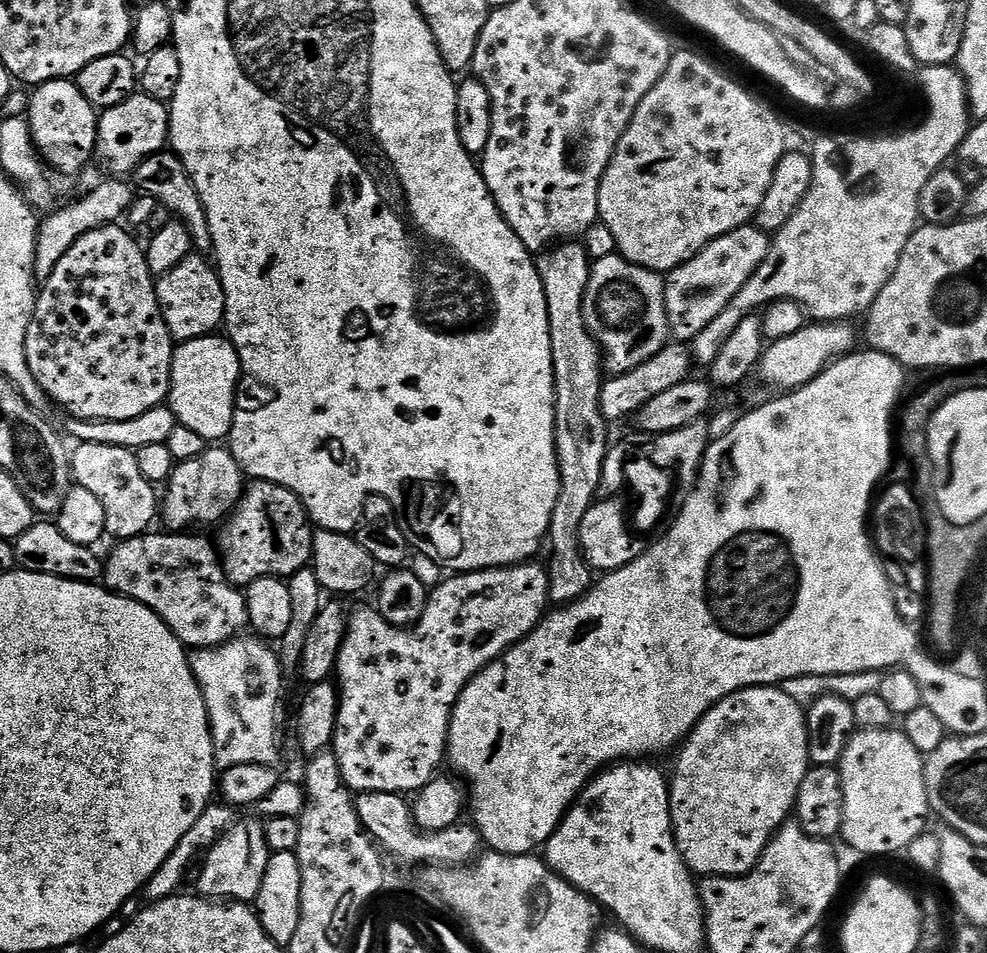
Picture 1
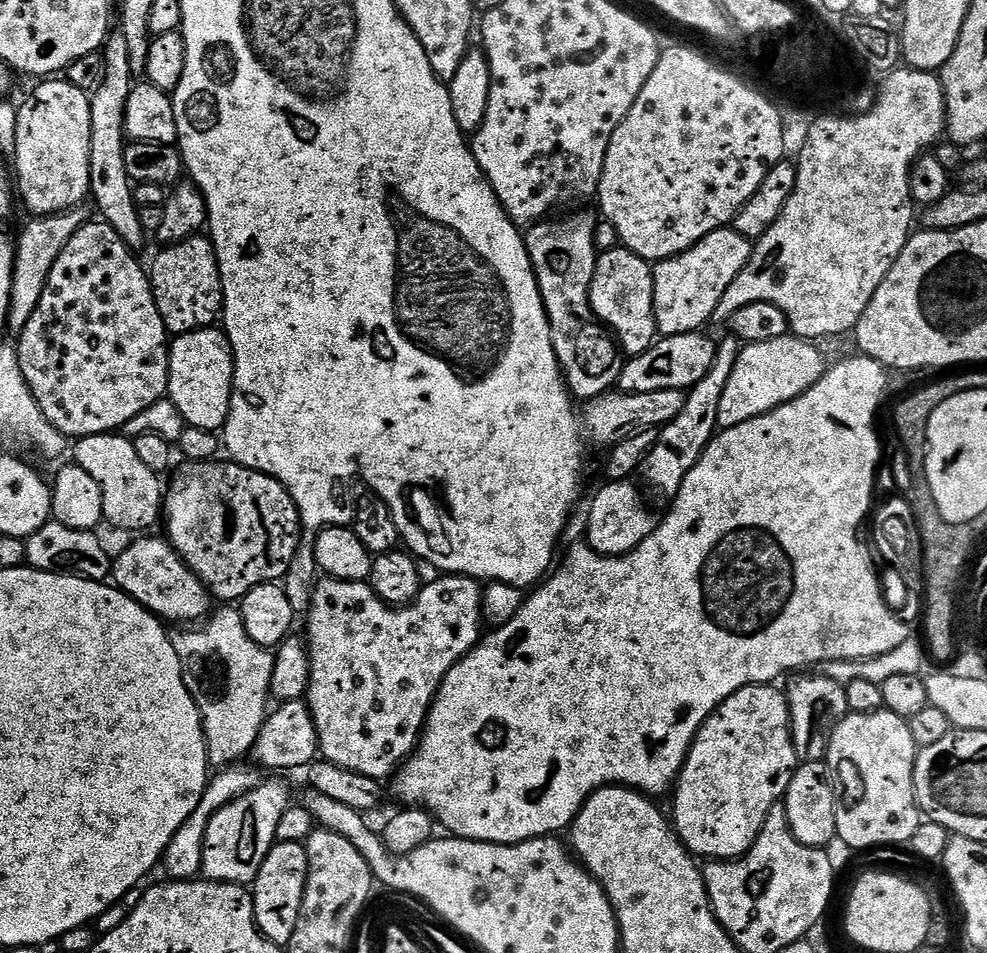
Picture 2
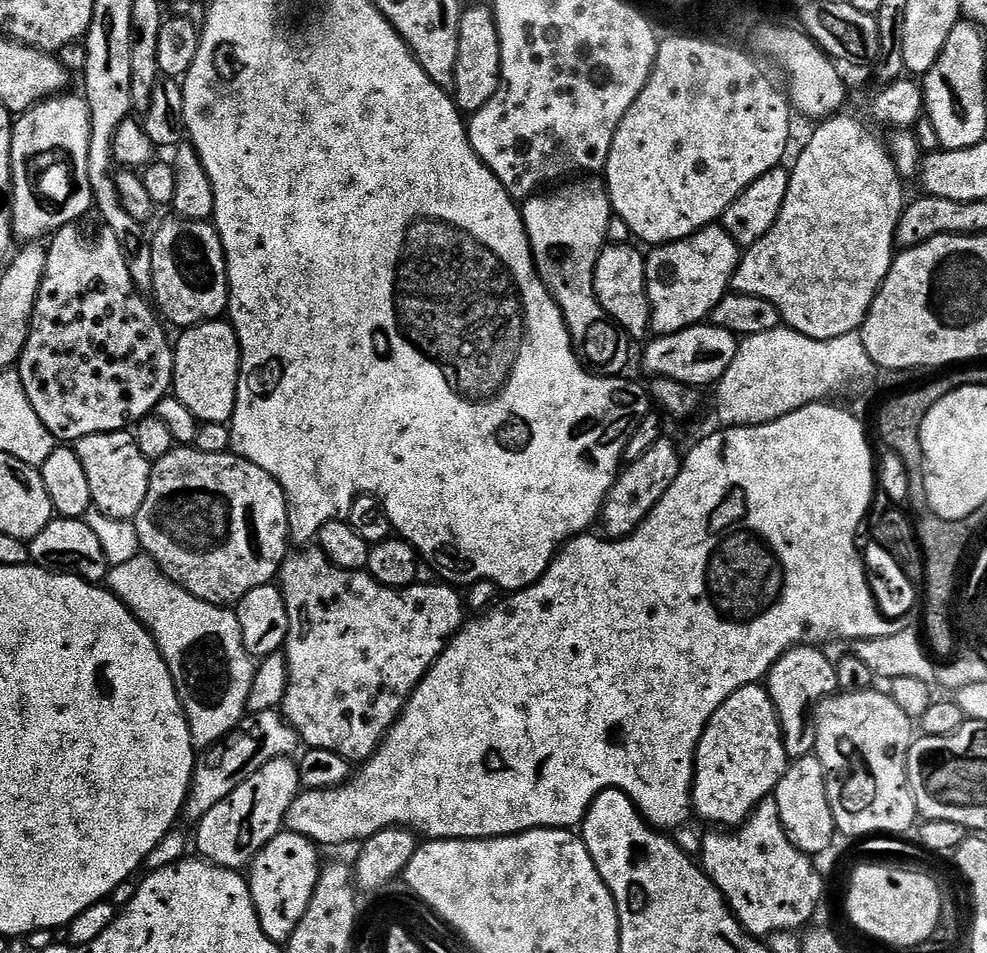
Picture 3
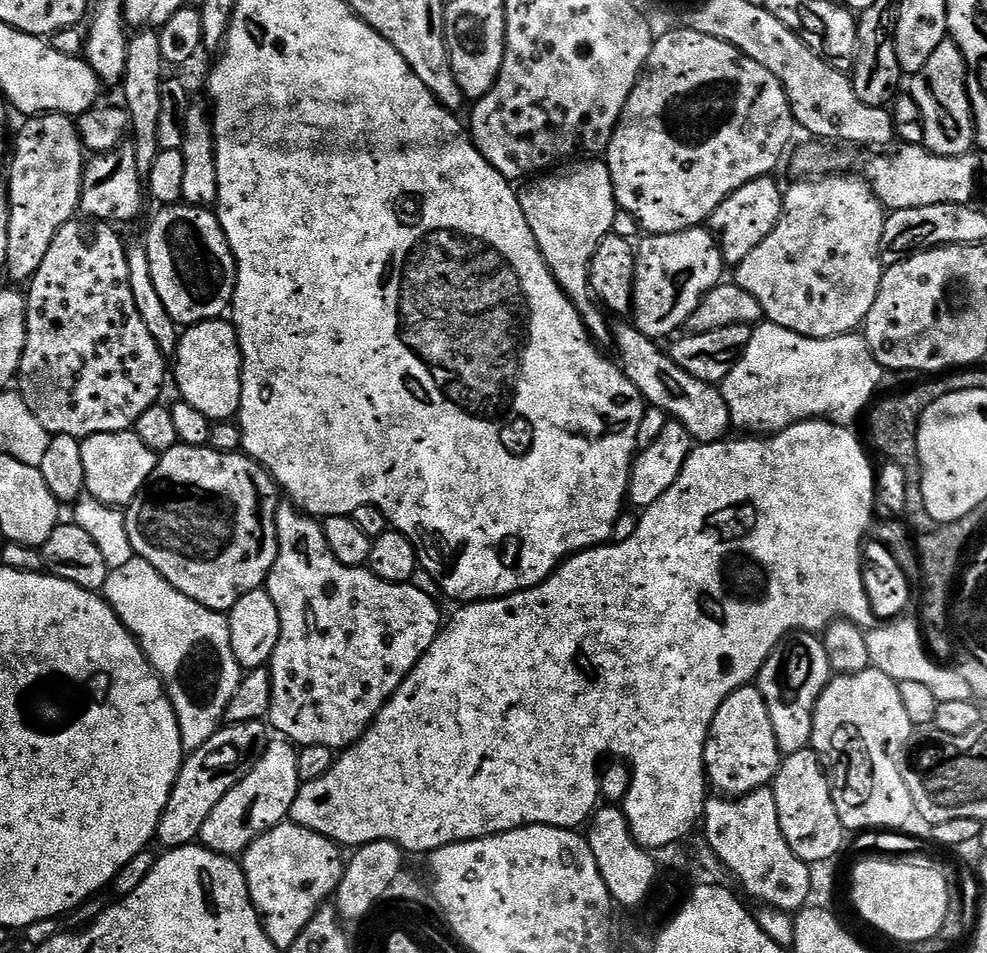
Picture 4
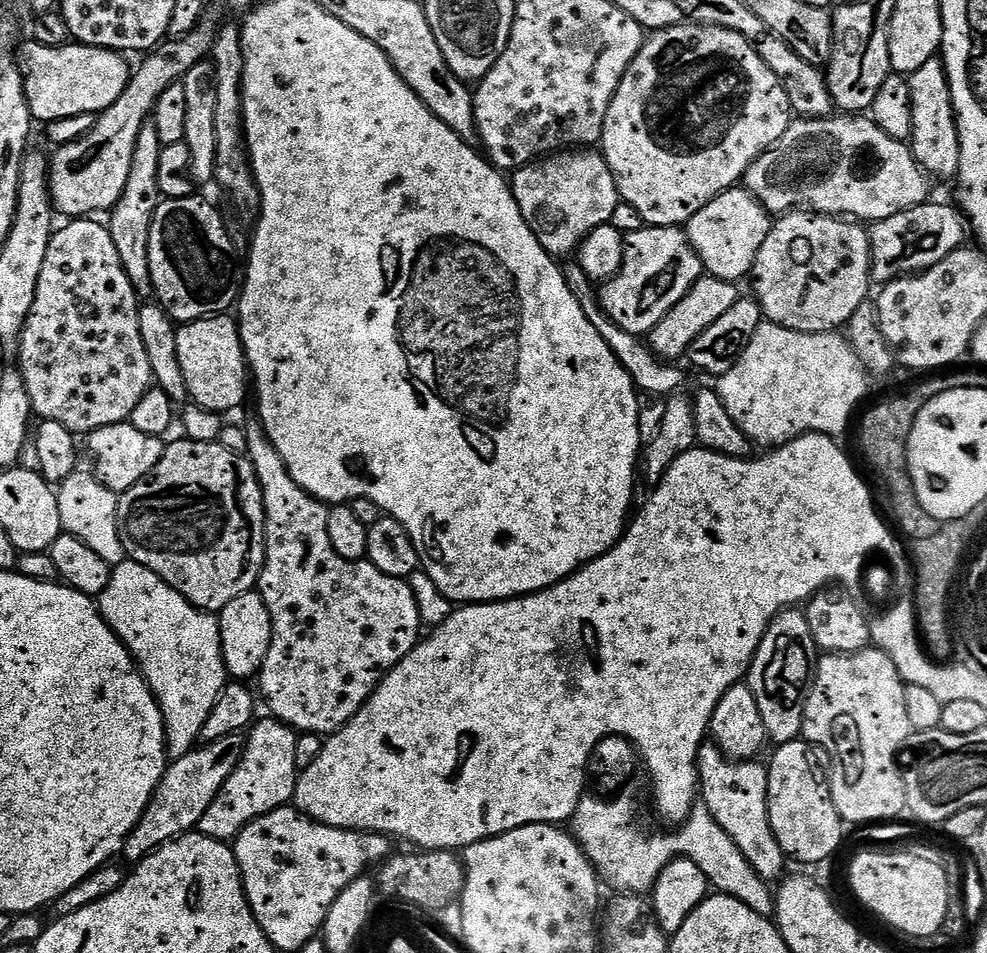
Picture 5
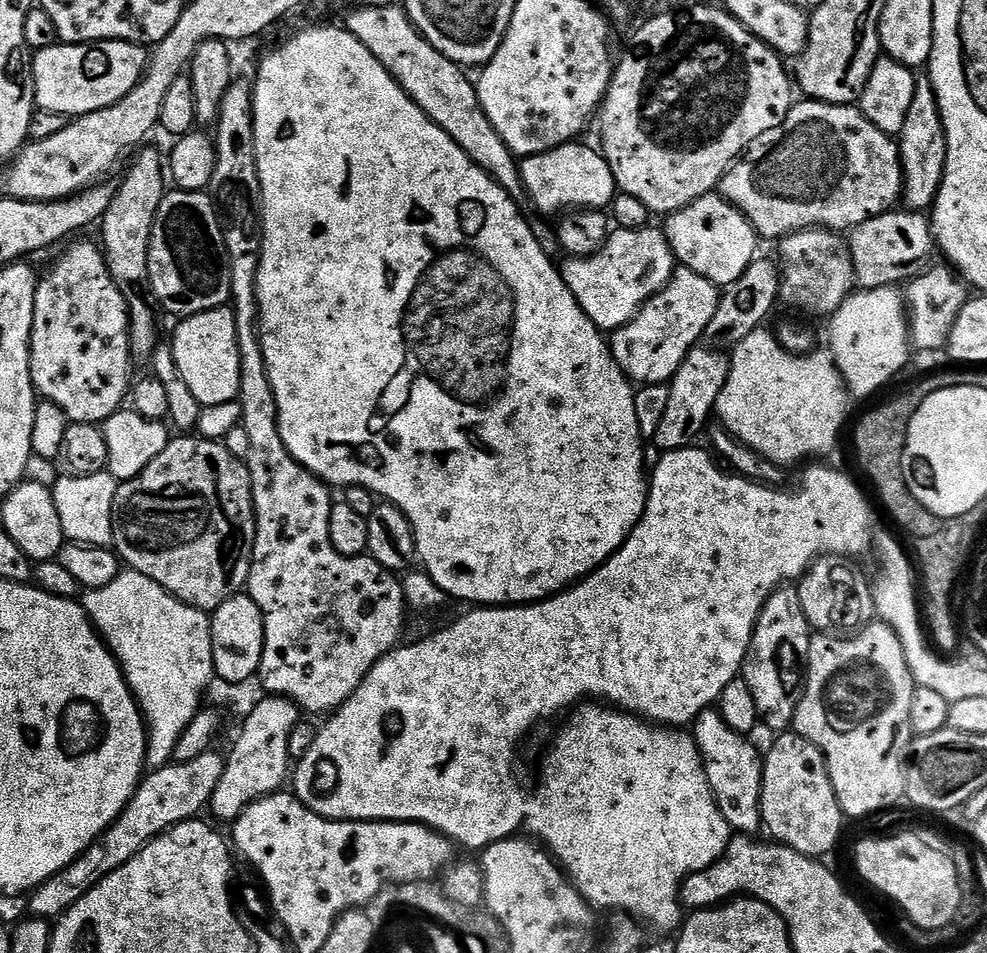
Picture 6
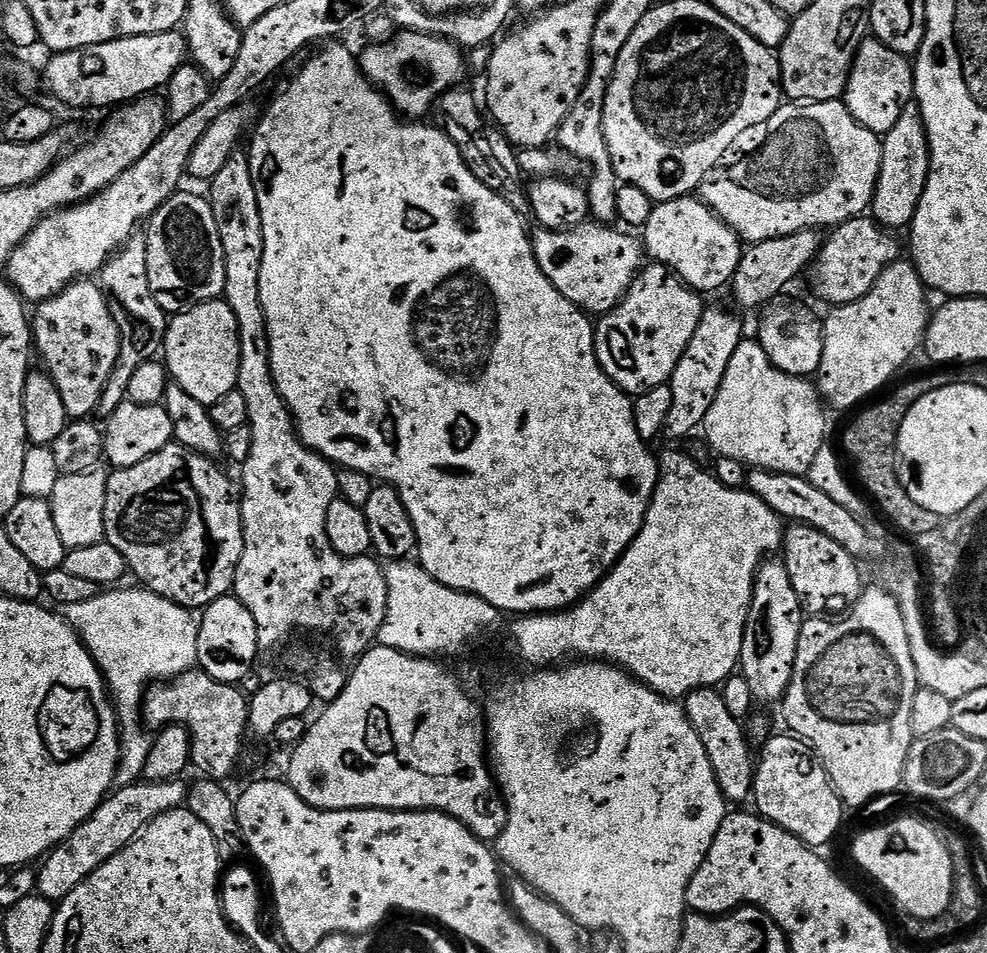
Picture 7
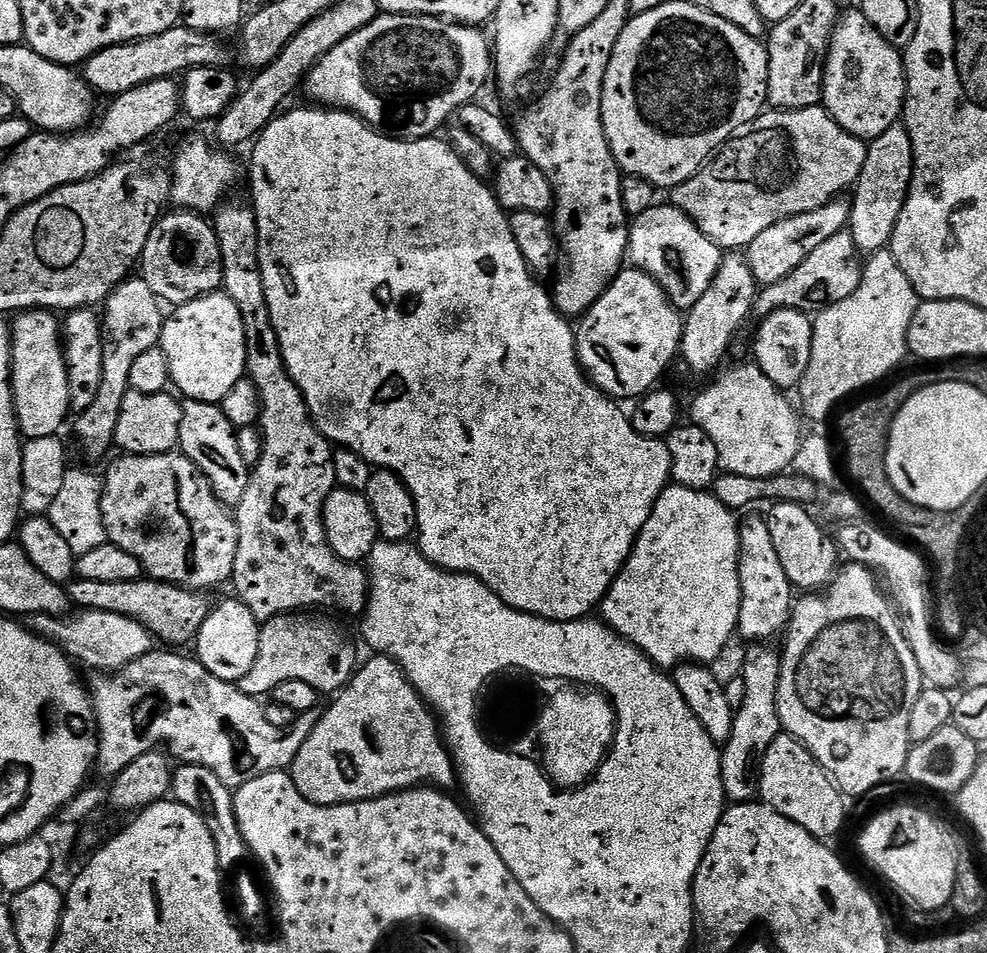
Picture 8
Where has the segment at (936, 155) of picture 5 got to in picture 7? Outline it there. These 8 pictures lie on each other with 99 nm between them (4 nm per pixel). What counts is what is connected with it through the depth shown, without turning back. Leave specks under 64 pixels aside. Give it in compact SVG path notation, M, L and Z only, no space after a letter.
M907 104L899 116L898 122L890 131L882 136L882 170L878 174L878 186L874 190L874 198L870 209L871 219L883 228L897 230L896 228L907 229L912 223L914 214L918 210L918 202L922 202L922 194L926 190L926 182L930 174L930 146L926 126L922 122L922 114L917 104Z

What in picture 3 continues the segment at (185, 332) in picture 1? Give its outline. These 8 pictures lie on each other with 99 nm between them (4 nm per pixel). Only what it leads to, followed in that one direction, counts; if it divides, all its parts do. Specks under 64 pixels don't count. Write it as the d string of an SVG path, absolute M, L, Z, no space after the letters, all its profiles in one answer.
M179 218L171 219L157 230L156 236L154 232L151 237L154 254L154 282L151 295L156 296L155 307L169 325L177 324L177 329L180 330L193 328L205 320L219 320L228 311L228 263L224 257L220 236L216 233L215 223L207 220L194 222Z

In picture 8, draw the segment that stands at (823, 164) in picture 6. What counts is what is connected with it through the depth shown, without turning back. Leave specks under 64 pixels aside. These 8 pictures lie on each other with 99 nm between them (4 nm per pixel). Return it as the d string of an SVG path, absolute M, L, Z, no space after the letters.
M823 106L768 110L750 128L733 136L700 171L670 192L671 203L681 208L702 230L702 234L706 234L706 238L713 240L721 250L747 249L748 244L762 234L762 230L770 230L770 226L788 216L818 210L831 200L843 197L849 190L855 189L862 166L866 166L868 144L842 130L842 126L834 122Z

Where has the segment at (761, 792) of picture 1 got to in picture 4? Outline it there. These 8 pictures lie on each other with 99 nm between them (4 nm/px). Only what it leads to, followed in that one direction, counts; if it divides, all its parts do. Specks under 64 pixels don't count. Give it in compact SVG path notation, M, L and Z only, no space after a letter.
M749 686L747 688L739 688L734 690L734 694L730 694L726 698L726 702L722 702L722 706L718 706L718 714L714 714L714 722L710 726L708 731L708 737L704 739L704 775L707 783L712 784L717 788L717 793L723 794L728 798L735 798L743 793L751 792L753 788L763 788L771 785L772 781L776 779L776 771L780 769L780 761L782 759L782 753L778 746L778 738L774 738L774 726L770 722L770 710L766 710L766 702L762 698L759 687Z

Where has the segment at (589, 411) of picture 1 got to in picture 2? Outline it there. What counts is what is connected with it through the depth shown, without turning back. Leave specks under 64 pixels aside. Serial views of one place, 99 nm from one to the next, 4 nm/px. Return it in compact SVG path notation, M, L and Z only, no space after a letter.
M580 212L565 220L545 219L527 229L528 257L536 271L544 309L550 322L554 352L564 372L568 391L577 401L587 402L617 387L626 360L613 333L592 312L590 286L596 269L594 230L597 217Z

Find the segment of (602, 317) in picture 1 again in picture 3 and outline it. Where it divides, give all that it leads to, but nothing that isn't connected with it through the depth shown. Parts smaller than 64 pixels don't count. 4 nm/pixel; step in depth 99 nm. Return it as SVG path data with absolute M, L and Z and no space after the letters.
M608 244L600 251L598 266L594 270L594 290L598 294L598 302L608 317L636 342L640 339L643 341L644 331L647 333L652 326L652 307L648 301L644 269L646 256L639 250L641 251L639 247L632 244Z

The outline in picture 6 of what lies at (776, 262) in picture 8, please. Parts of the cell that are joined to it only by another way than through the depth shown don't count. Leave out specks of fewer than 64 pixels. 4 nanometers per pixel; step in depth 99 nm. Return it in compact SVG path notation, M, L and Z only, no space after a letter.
M763 258L752 261L738 278L738 282L727 285L720 297L718 310L714 310L714 318L710 318L710 326L705 330L703 339L707 347L717 350L731 350L746 338L746 334L759 329L764 319L772 312L772 307L780 300L780 269L775 263L772 264Z

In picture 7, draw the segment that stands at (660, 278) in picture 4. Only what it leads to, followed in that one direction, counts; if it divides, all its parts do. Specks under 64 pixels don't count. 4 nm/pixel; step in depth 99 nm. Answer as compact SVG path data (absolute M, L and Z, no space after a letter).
M592 222L579 230L555 232L549 228L537 227L531 233L534 258L538 258L538 266L542 266L542 274L554 282L554 290L562 294L572 304L577 304L585 314L591 314L599 318L605 316L624 301L624 296L630 290L630 286L636 281L646 264L646 253L641 241L636 240L627 231L619 227L609 226L604 222Z

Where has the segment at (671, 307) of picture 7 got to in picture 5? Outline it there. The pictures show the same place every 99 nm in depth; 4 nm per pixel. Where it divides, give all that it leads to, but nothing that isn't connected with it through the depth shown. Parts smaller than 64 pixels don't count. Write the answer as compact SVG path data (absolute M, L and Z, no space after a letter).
M707 274L701 276L698 282L694 282L694 286L690 286L686 298L682 298L678 306L670 309L662 318L662 322L655 324L648 333L646 340L655 355L662 361L679 361L679 356L681 359L687 353L689 346L706 329L714 326L714 322L718 322L718 318L722 318L722 314L726 314L726 310L730 310L734 302L742 299L742 292L736 288L739 287L731 280L723 280Z

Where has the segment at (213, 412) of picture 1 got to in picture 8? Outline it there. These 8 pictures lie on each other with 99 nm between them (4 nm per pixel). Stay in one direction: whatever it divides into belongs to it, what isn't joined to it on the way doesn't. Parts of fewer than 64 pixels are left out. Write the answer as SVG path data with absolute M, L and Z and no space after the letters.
M223 290L179 305L173 312L176 313L173 316L171 313L164 321L158 345L166 354L166 362L172 375L171 383L174 388L176 384L175 391L181 397L219 404L226 398L226 394L230 394L230 390L234 390L239 380L246 376L246 330L242 326L242 314L238 314L238 306L234 306L234 302Z

